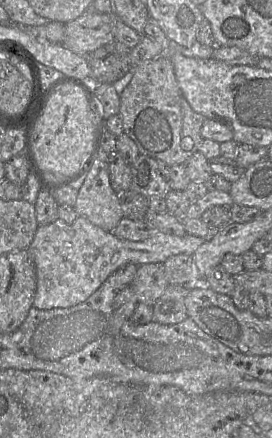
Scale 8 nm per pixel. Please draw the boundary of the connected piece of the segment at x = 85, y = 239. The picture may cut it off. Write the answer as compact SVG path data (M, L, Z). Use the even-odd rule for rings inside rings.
M78 216L71 224L58 218L48 225L39 226L28 248L37 276L33 306L38 309L74 306L85 301L110 275L126 264L163 264L171 256L192 255L205 241L189 234L176 236L160 231L155 231L146 240L129 241L103 230L83 216Z

